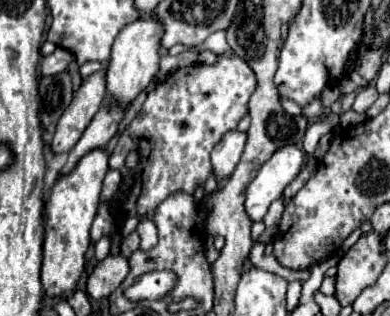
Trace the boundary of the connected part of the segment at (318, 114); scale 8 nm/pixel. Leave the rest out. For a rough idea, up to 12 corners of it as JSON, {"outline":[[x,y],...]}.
{"outline":[[319,98],[303,107],[303,115],[317,120],[325,115]]}

